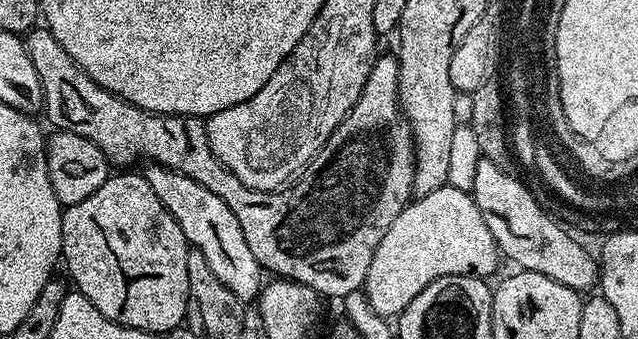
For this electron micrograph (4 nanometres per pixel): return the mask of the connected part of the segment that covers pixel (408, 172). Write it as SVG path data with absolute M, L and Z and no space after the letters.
M46 27L32 29L27 34L26 44L28 46L28 54L30 55L30 63L34 63L34 71L38 71L38 79L42 81L42 91L44 92L44 108L42 113L43 116L48 116L48 121L52 124L51 128L53 130L65 129L66 131L74 131L74 135L82 135L82 139L90 139L90 143L94 143L94 147L98 147L98 151L102 151L102 155L106 155L109 166L132 167L135 166L132 164L139 157L145 157L145 162L164 165L168 169L173 169L190 179L194 179L194 183L202 183L202 187L206 187L206 191L214 191L214 195L218 195L218 199L222 199L222 203L226 203L226 207L230 207L230 211L234 211L234 219L238 219L238 223L242 227L242 235L246 235L246 244L250 246L250 251L254 251L254 259L258 259L261 270L268 272L269 269L270 272L276 273L272 275L275 275L277 278L287 279L296 282L297 285L310 287L313 293L319 295L321 298L336 297L336 299L343 299L346 295L357 292L367 282L368 272L370 271L370 259L374 259L374 251L378 251L378 243L382 243L382 235L386 235L390 223L394 223L394 219L398 219L398 215L413 196L412 180L414 179L414 171L416 169L414 142L411 132L406 131L404 114L400 108L400 92L398 91L400 63L395 56L377 56L376 62L372 65L370 75L366 79L366 87L362 87L362 95L358 99L358 103L354 103L354 107L348 112L346 119L342 119L342 123L338 123L338 127L332 132L330 139L326 139L326 143L313 155L311 161L304 166L302 172L291 184L281 188L279 191L269 191L246 187L246 183L242 183L242 179L238 179L238 175L230 172L217 159L214 153L210 151L208 127L201 118L179 117L178 115L170 115L169 113L147 113L145 109L134 107L129 101L123 101L118 95L114 95L110 91L98 87L98 83L94 83L94 79L90 79L90 75L86 75L86 71L82 71L82 67L78 67L78 63L74 63L74 59L70 59L70 55L66 55L66 51L62 51L62 43L58 43L58 39L54 39L54 35Z

